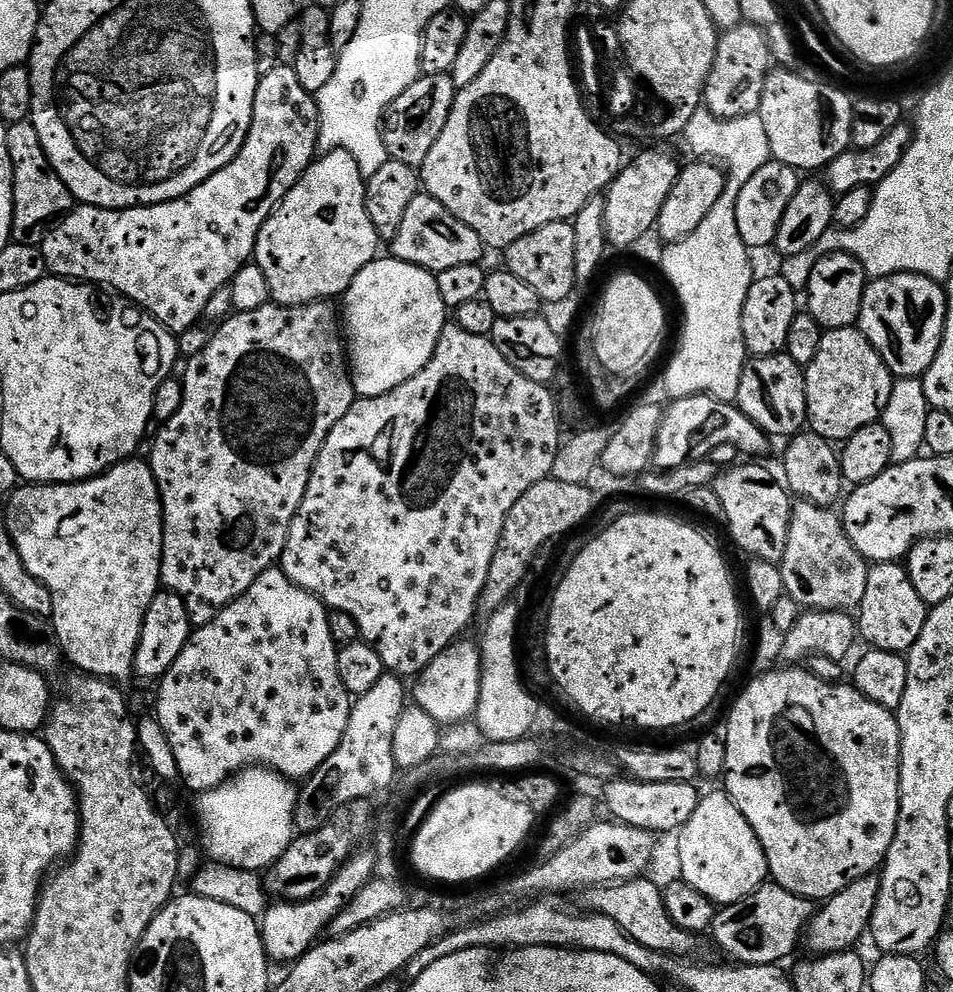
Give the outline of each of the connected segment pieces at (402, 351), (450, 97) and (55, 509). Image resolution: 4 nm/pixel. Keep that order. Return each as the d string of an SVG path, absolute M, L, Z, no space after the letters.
M377 258L367 264L350 282L342 297L342 332L346 337L346 355L357 397L381 396L414 378L432 360L438 338L446 323L442 294L438 294L435 275L426 268L395 258Z
M421 75L389 106L382 125L389 160L406 162L406 166L415 169L424 165L426 154L434 150L434 142L438 142L438 134L442 134L442 126L446 126L446 118L450 118L457 91L451 75Z
M129 458L121 460L119 464L109 468L108 471L92 477L91 480L77 480L75 484L34 484L25 483L7 497L8 513L6 519L12 540L16 543L18 554L38 582L48 588L52 595L52 615L50 623L56 631L55 639L58 641L63 655L72 664L77 664L79 671L101 678L117 678L116 676L132 676L136 663L136 647L140 644L142 622L146 618L146 610L150 602L154 602L156 593L161 591L160 567L162 566L162 542L164 541L164 504L160 501L160 486L157 484L152 465L147 459Z

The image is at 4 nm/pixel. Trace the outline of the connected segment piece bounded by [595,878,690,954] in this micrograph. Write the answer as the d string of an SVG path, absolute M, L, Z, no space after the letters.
M648 878L625 880L623 884L614 884L595 893L595 907L605 912L630 938L634 938L643 948L665 954L684 954L688 948L689 933L681 930L670 918L664 905L664 893L661 885L651 884Z

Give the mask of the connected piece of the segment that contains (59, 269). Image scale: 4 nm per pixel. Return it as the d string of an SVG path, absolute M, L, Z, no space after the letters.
M278 66L261 76L254 94L254 114L244 147L225 168L218 169L194 190L165 204L145 204L142 208L99 208L93 204L73 207L67 216L48 229L42 245L49 273L73 282L103 286L137 308L149 312L173 334L195 327L219 288L227 289L243 264L253 259L256 239L262 226L284 195L300 181L300 176L317 159L320 111L316 97L298 82L295 67Z

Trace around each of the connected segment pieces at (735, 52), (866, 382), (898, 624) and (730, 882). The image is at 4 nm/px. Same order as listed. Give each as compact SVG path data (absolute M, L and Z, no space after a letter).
M741 22L735 28L727 29L719 37L716 46L714 64L704 87L703 107L709 108L722 120L757 115L762 102L762 90L773 64L772 48L761 25Z
M853 326L825 331L822 342L818 342L818 354L814 354L814 362L804 368L804 381L811 431L829 442L843 442L849 440L858 430L862 430L862 426L875 424L883 417L886 402L890 402L894 377L878 350L874 350L874 346L865 338L859 327Z
M903 563L872 564L866 578L866 594L862 594L858 609L859 639L877 652L907 654L914 642L918 642L929 611L929 605L918 598L918 590L914 590L914 582L910 582L910 574Z
M727 791L701 795L700 805L694 810L684 827L679 829L679 875L698 894L706 894L713 904L737 904L769 879L770 873L762 842L746 822L742 810L728 797Z

